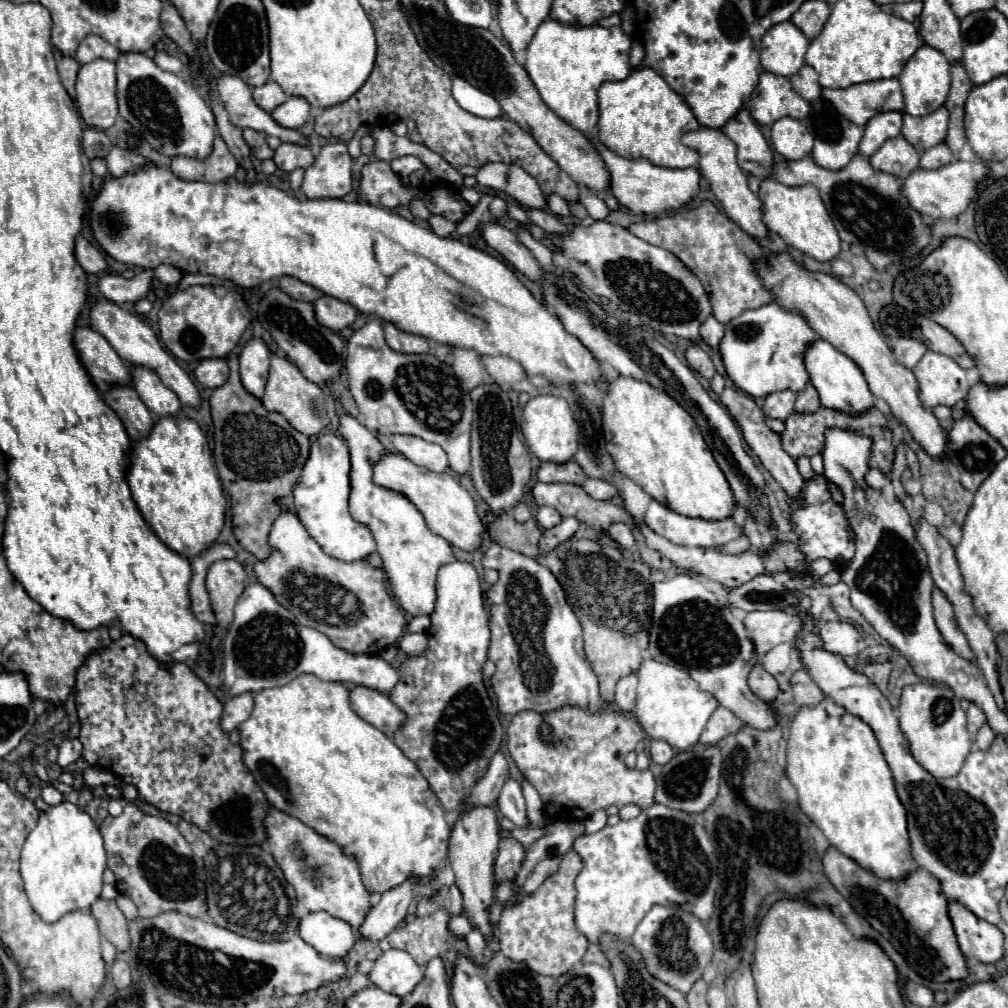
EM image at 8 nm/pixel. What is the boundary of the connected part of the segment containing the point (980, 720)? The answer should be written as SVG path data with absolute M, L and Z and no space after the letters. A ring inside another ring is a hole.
M974 702L970 704L970 708L968 708L966 716L968 716L968 730L970 730L970 734L976 734L976 732L978 732L978 728L986 722L986 716L984 716L982 708L980 708L980 706L976 706Z

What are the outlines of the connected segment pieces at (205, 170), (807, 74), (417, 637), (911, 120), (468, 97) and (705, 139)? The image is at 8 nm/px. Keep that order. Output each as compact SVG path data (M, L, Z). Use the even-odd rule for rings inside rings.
M220 136L214 138L214 150L206 160L190 158L190 156L174 156L172 172L184 180L202 180L202 182L220 182L228 180L236 174L238 162L230 154L228 146Z
M804 66L800 68L800 72L796 72L792 78L792 88L804 96L804 100L812 102L812 100L818 100L822 88L818 84L818 76L816 76L816 70L812 66Z
M404 634L398 642L400 650L408 656L420 656L428 648L428 636L426 634Z
M940 106L936 112L928 114L928 116L904 114L902 136L918 152L924 152L924 150L944 142L946 128L948 128L948 110L944 106Z
M452 78L452 94L454 94L456 102L474 116L480 116L480 118L502 116L502 108L496 102L496 98L492 98L490 94L484 94L482 90L470 86L466 80Z
M710 128L688 132L682 136L682 142L700 154L700 172L710 182L710 188L714 196L720 200L724 212L752 238L758 238L758 240L766 238L768 228L762 222L762 202L754 192L750 192L746 174L736 162L736 144L732 144L732 140L724 136L720 130L710 130Z

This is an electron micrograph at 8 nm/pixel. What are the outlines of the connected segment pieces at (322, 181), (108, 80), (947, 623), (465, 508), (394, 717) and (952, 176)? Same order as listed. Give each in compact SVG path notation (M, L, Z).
M344 142L328 144L320 150L316 162L306 168L302 192L308 198L344 198L352 190L352 158L348 154L348 148Z
M98 58L84 64L78 72L76 94L82 120L92 128L110 128L118 116L114 62Z
M934 590L932 594L934 598L934 618L936 618L936 626L940 630L940 634L944 636L946 644L964 660L974 662L974 652L968 646L966 636L960 632L954 612L952 612L952 604L948 604L948 600L944 600L944 596L940 596L940 592Z
M388 454L374 464L374 480L380 486L406 494L416 504L416 508L420 508L428 528L434 534L442 536L446 542L450 542L450 546L466 552L474 552L482 546L486 526L476 512L474 498L466 488L460 486L460 482L452 474L446 474L446 472L434 474L424 468L418 468L410 460L404 460L404 456L400 454Z
M356 686L350 692L350 702L360 718L376 726L388 738L392 738L406 720L406 714L386 694L366 686Z
M954 160L952 164L946 164L946 166L936 168L936 170L916 168L910 176L904 178L902 194L906 196L910 206L916 212L920 212L922 216L930 216L934 220L954 218L954 216L962 214L968 208L970 200L976 194L976 182L982 180L984 176L986 176L986 166L980 160L974 160L974 162Z

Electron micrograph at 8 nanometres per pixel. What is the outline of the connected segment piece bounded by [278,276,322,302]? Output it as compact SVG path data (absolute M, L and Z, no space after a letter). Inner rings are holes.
M282 276L282 278L278 280L278 288L284 290L284 292L288 292L288 296L292 296L292 298L296 298L296 300L316 302L316 300L322 296L320 290L318 290L318 294L316 294L316 288L312 288L310 284L304 284L304 282L300 282L300 280L292 278L292 276Z

